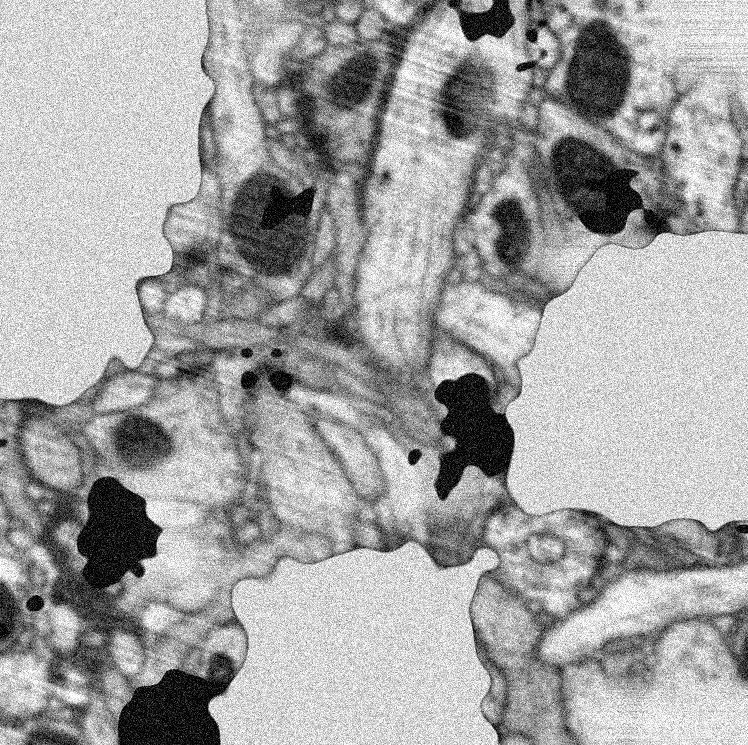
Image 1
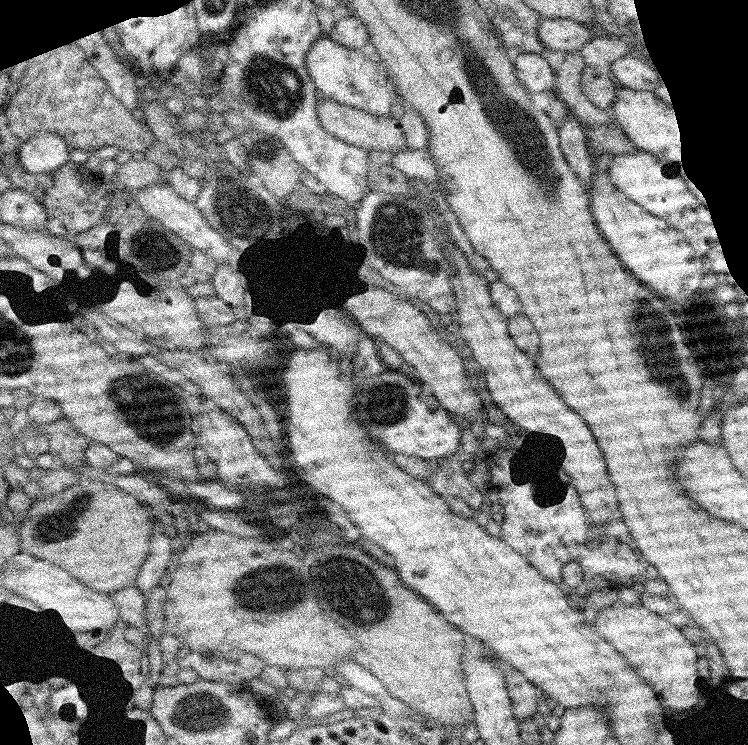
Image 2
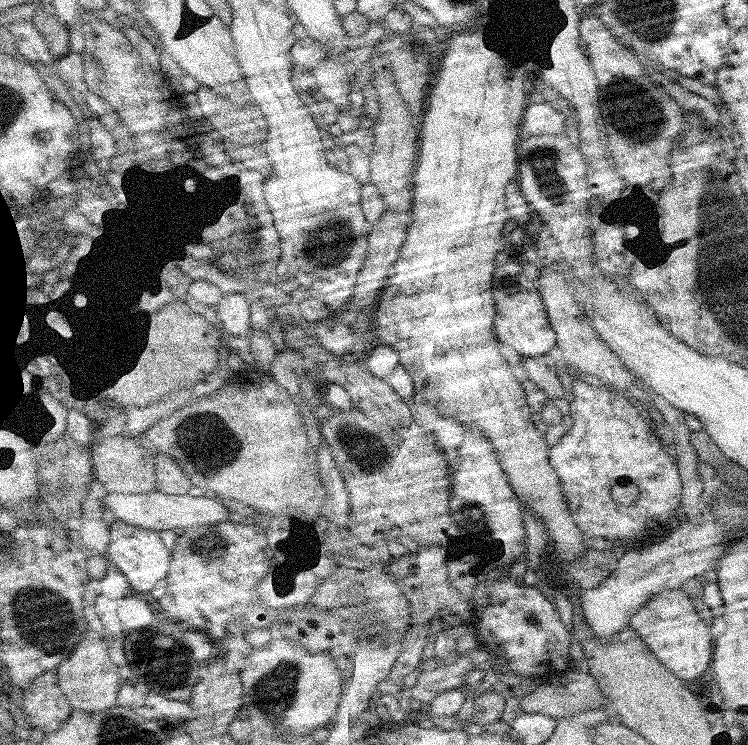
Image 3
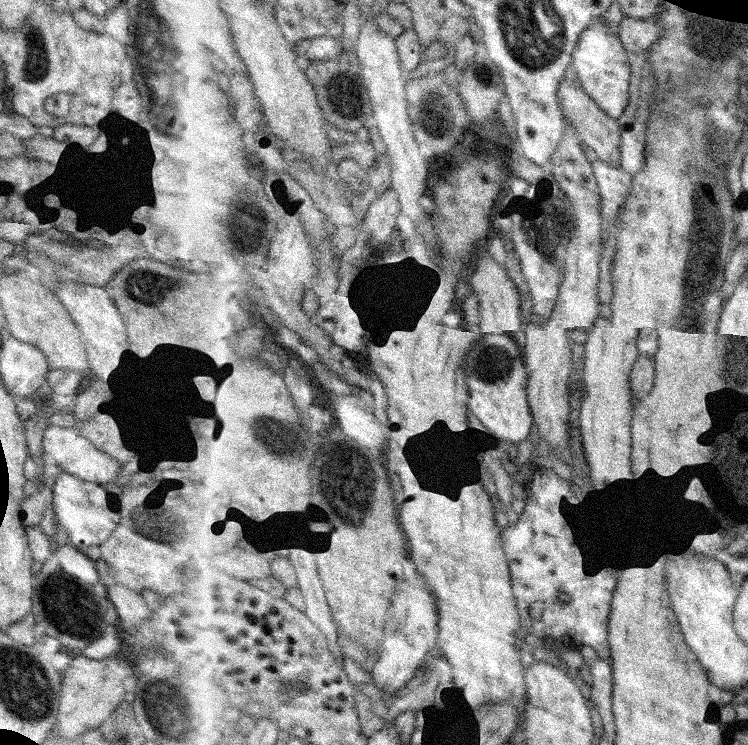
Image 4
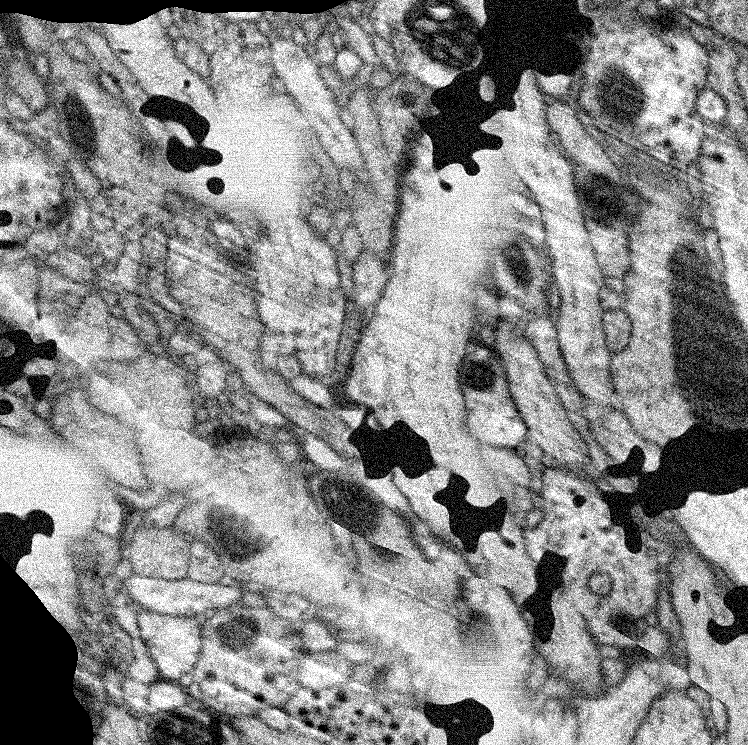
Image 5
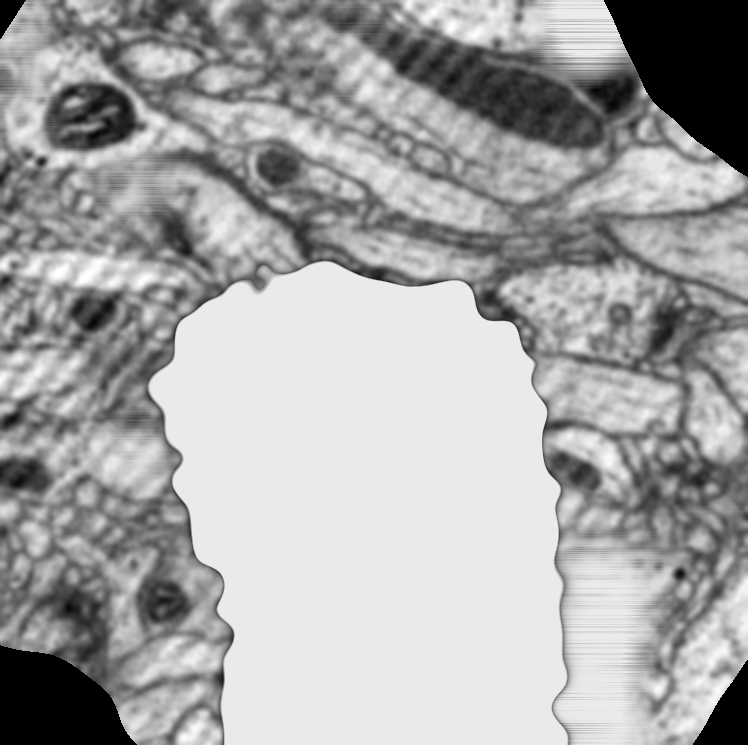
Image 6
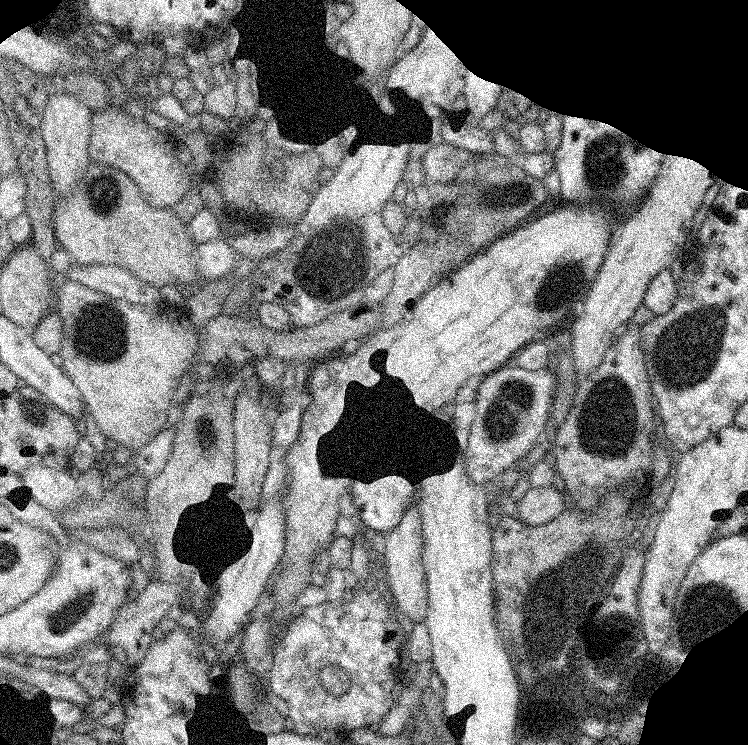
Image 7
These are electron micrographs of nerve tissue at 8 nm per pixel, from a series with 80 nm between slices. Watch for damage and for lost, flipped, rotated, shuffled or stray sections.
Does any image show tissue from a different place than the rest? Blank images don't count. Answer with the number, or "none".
none

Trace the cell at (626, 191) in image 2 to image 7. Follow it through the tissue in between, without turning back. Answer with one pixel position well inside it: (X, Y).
(718, 604)

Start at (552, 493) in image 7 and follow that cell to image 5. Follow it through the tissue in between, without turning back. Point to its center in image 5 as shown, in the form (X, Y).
(616, 330)

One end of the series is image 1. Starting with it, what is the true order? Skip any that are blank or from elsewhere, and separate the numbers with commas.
1, 7, 3, 5, 6, 4, 2

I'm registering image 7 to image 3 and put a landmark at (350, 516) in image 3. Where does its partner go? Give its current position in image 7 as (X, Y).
(153, 486)

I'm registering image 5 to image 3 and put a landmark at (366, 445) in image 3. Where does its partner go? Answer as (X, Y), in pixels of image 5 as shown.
(345, 499)

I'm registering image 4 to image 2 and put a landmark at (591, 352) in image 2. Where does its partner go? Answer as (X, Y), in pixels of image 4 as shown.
(682, 437)

